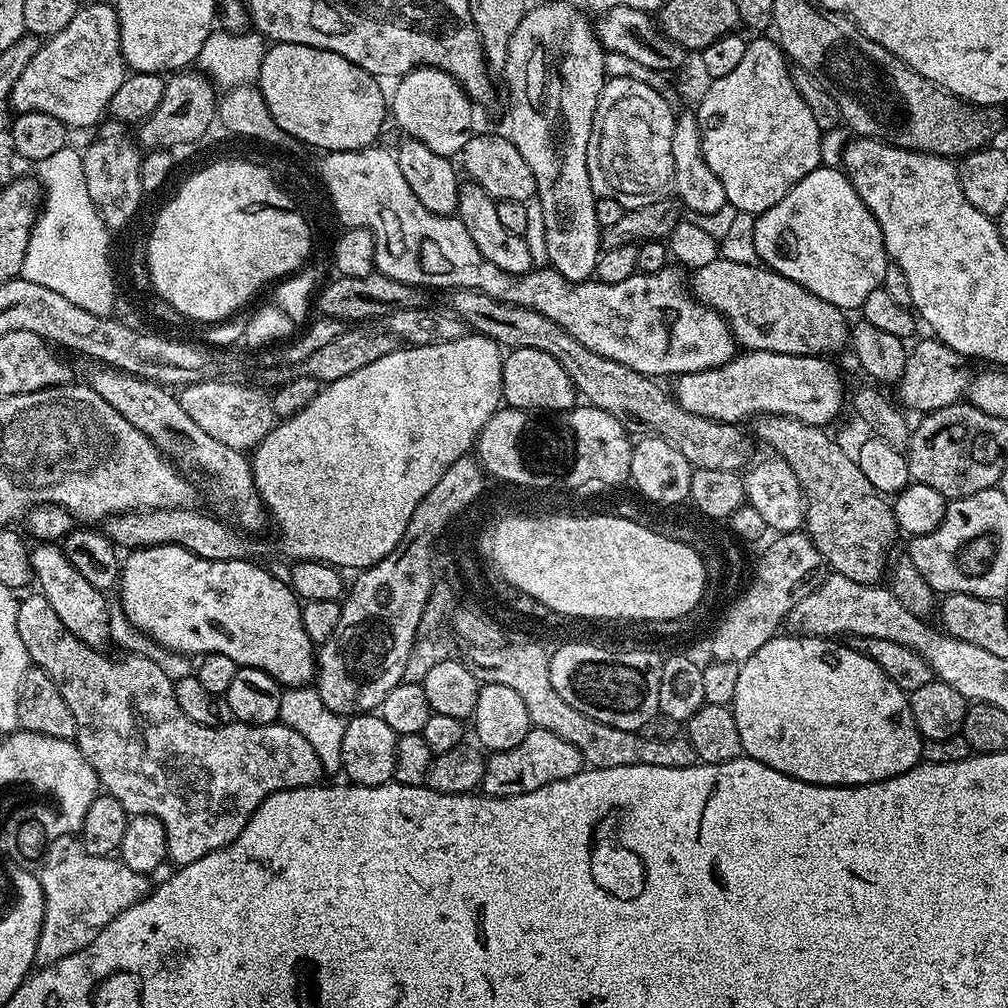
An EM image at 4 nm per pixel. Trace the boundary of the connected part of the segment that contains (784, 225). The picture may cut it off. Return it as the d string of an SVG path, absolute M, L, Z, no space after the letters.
M821 166L806 174L791 190L770 210L759 213L755 217L754 238L751 247L761 256L768 268L800 283L818 298L825 299L841 310L848 308L863 309L866 298L874 289L881 287L890 257L884 251L884 235L874 218L874 214L866 206L866 202L854 190L847 175L839 167Z

